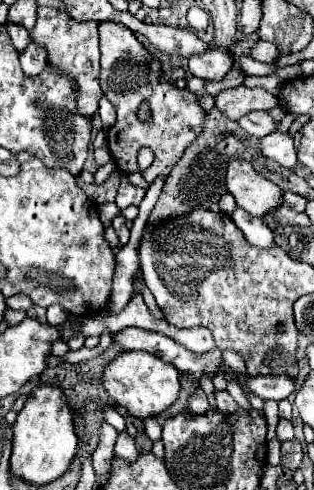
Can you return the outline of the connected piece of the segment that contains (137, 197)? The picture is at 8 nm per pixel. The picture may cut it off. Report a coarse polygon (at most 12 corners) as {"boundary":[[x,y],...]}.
{"boundary":[[119,174],[115,204],[123,210],[139,206],[145,188],[133,186],[127,174]]}

